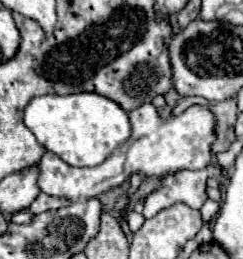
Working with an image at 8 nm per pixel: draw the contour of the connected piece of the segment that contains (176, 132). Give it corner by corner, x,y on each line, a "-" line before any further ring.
142,105
130,113
130,123
134,125
134,135
118,149
118,153
112,153
98,167
70,167
56,155
44,153
42,161
38,163
40,191
68,201
92,199
104,191
124,185
134,173
142,177
164,177
180,169
204,169
212,161
210,147
214,143
214,115
210,115
210,109
206,107
190,107
182,115
162,119
154,105

